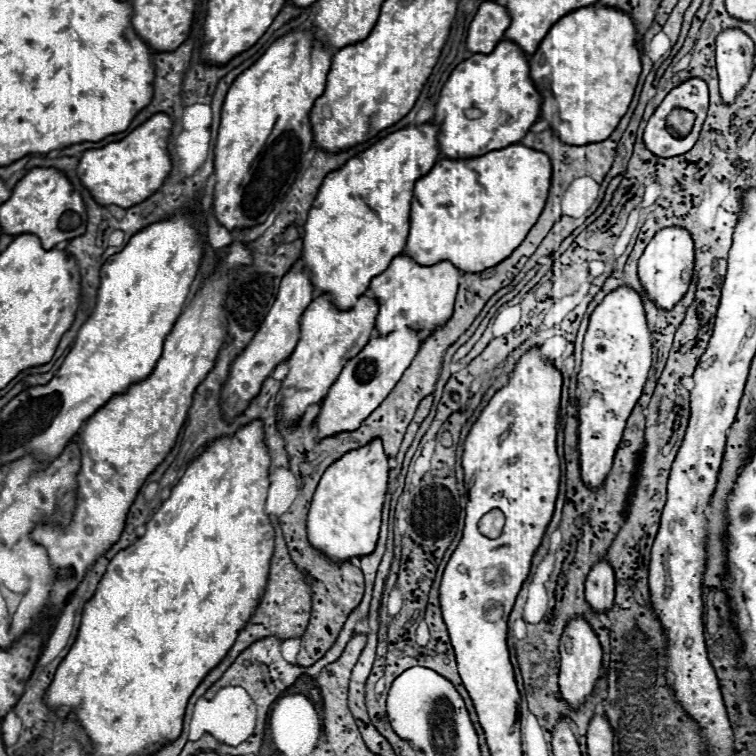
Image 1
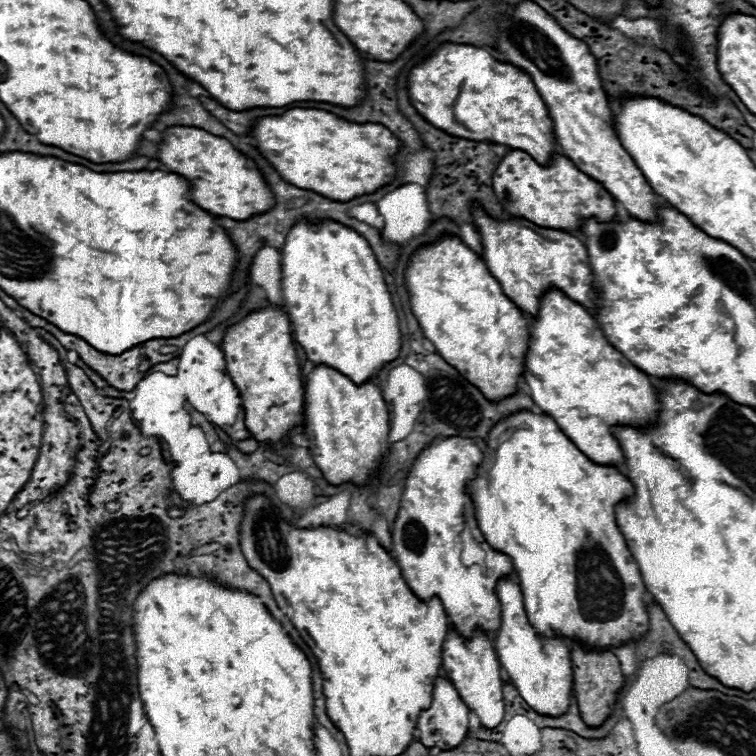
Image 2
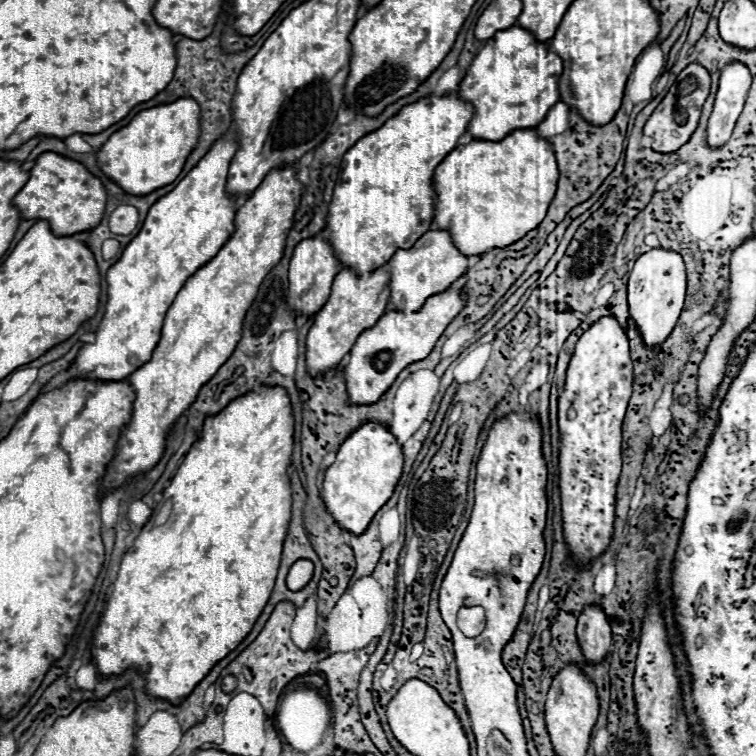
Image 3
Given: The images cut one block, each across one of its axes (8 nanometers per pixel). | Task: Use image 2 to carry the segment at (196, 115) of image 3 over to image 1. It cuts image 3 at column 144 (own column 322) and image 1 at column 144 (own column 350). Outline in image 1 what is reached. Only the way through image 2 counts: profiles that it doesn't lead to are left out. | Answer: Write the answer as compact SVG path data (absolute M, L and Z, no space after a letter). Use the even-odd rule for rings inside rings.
M154 114L120 142L110 142L98 150L86 150L76 170L82 186L100 206L116 204L122 208L130 208L144 202L164 184L172 170L172 162L166 152L170 130L172 120L166 114Z

